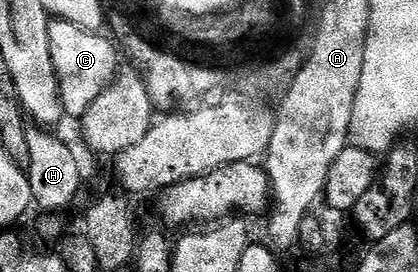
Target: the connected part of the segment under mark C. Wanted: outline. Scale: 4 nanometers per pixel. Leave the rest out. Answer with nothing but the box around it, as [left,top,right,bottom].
[49,18,119,118]

